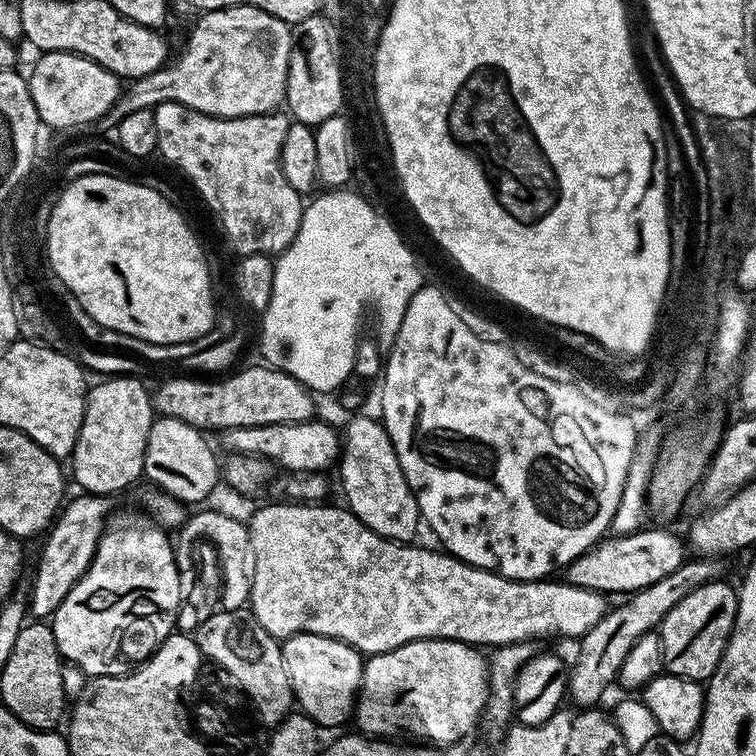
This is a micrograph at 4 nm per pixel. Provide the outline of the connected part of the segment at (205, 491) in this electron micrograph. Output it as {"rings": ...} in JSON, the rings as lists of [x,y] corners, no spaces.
{"rings":[[[160,416],[153,419],[150,438],[146,442],[144,476],[159,491],[180,501],[185,506],[204,500],[218,484],[218,460],[210,445],[204,441],[205,433],[178,418]]]}

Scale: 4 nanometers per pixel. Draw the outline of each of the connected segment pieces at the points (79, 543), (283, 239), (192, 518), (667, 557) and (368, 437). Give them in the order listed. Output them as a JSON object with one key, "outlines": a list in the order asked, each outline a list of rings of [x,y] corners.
{"outlines":[[[[80,494],[77,500],[71,500],[63,505],[60,515],[47,533],[48,541],[40,552],[40,565],[36,568],[30,595],[30,612],[36,618],[51,618],[58,606],[62,606],[66,594],[70,594],[73,586],[84,577],[84,571],[90,566],[98,542],[106,531],[108,511],[113,503],[109,497]]],[[[162,102],[154,110],[154,126],[158,126],[156,147],[159,155],[164,155],[174,167],[181,168],[192,179],[201,198],[216,211],[233,250],[240,256],[263,254],[275,257],[286,251],[298,234],[306,204],[305,201],[300,201],[303,200],[301,193],[296,192],[290,182],[286,182],[286,174],[282,174],[280,165],[282,141],[286,138],[289,123],[289,117],[280,110],[263,112],[261,116],[234,118],[202,114],[178,102]]],[[[204,508],[199,511],[201,516],[208,516],[210,520],[198,520],[198,512],[189,515],[184,524],[181,525],[176,538],[174,548],[176,564],[184,570],[192,560],[192,543],[203,540],[213,545],[217,552],[218,564],[221,574],[221,590],[218,595],[218,602],[223,611],[239,611],[243,609],[251,599],[252,593],[252,569],[251,569],[251,548],[249,546],[249,532],[247,525],[216,508]]],[[[645,526],[638,532],[631,532],[626,536],[611,535],[601,539],[599,544],[592,545],[588,551],[583,552],[577,560],[567,565],[567,583],[611,594],[611,592],[624,592],[631,594],[641,592],[646,586],[654,586],[654,582],[662,582],[666,574],[674,574],[678,566],[686,563],[686,544],[672,532],[667,532],[664,526]]],[[[353,415],[353,420],[342,428],[342,451],[338,457],[338,469],[340,468],[340,488],[344,491],[343,503],[366,527],[374,530],[374,534],[385,536],[388,540],[415,541],[416,531],[422,528],[420,507],[406,482],[406,474],[402,474],[402,466],[398,462],[398,454],[394,454],[388,431],[379,419],[371,420],[368,416],[360,415]]]]}

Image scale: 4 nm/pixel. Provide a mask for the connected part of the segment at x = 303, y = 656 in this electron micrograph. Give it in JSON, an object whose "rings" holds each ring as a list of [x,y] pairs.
{"rings":[[[305,632],[288,637],[280,649],[299,711],[324,730],[336,728],[347,720],[349,723],[354,716],[356,697],[360,694],[365,657],[346,642]]]}

